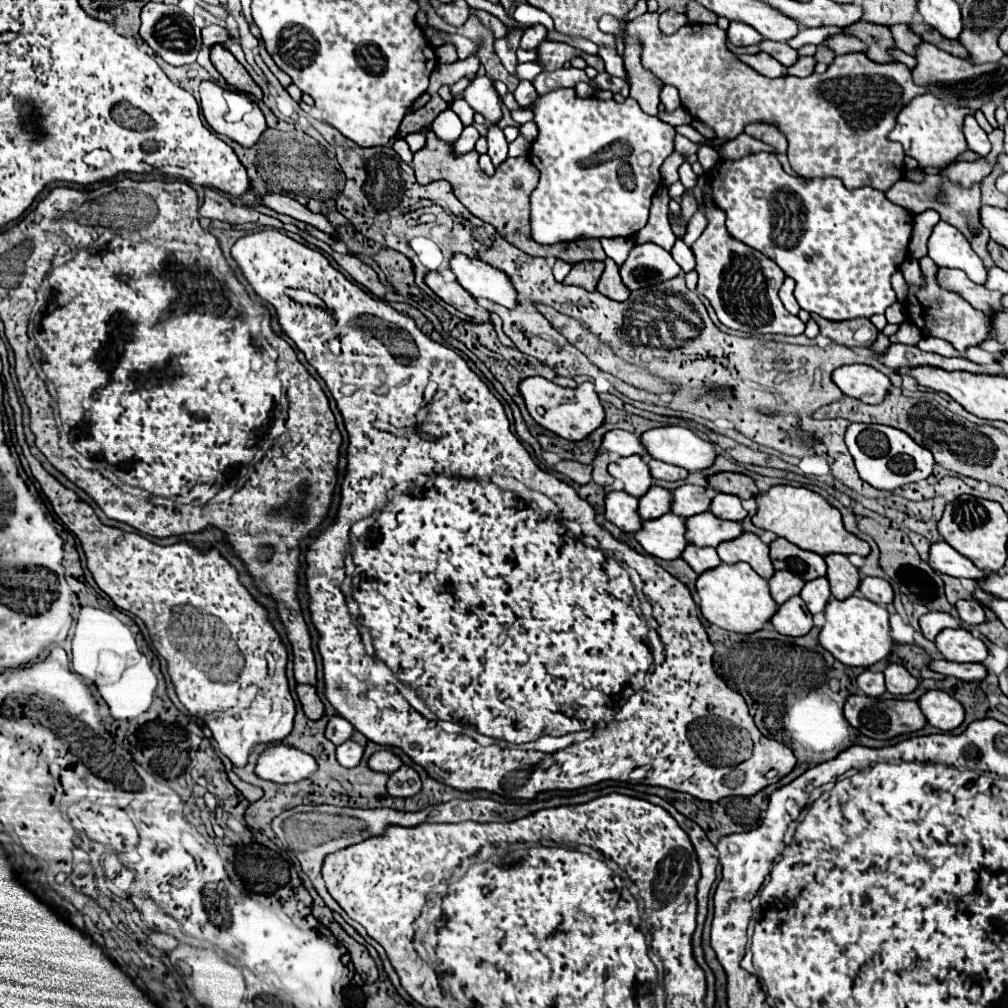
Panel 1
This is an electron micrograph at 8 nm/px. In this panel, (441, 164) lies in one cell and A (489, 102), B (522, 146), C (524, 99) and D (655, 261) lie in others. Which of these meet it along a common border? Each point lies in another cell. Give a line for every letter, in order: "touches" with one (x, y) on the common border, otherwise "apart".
A: apart
B: touches (518, 156)
C: apart
D: touches (622, 281)

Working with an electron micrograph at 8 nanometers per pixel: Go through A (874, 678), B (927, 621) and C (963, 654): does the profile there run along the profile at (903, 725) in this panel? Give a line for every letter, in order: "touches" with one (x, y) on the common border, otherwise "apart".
A: touches (871, 696)
B: apart
C: apart

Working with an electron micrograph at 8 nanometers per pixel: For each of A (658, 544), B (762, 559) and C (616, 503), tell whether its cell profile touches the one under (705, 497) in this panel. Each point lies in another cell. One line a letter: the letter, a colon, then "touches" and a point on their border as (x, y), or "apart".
A: touches (677, 515)
B: apart
C: apart

